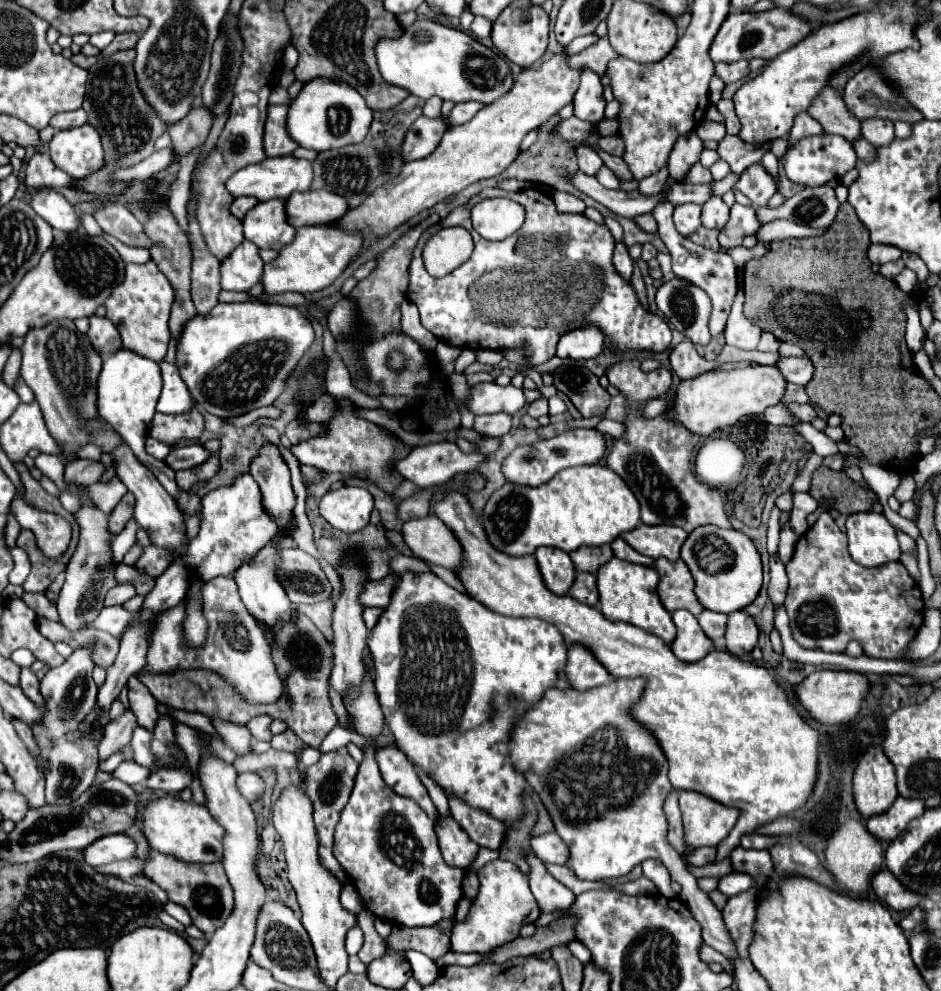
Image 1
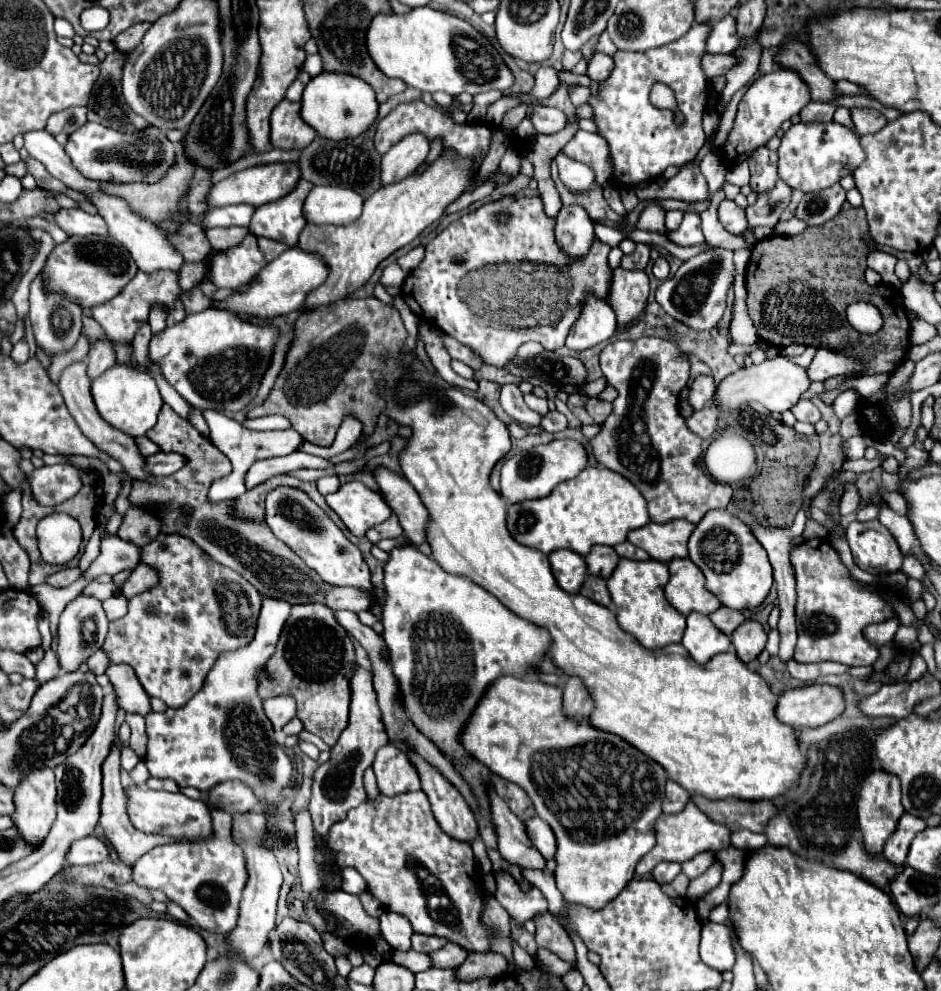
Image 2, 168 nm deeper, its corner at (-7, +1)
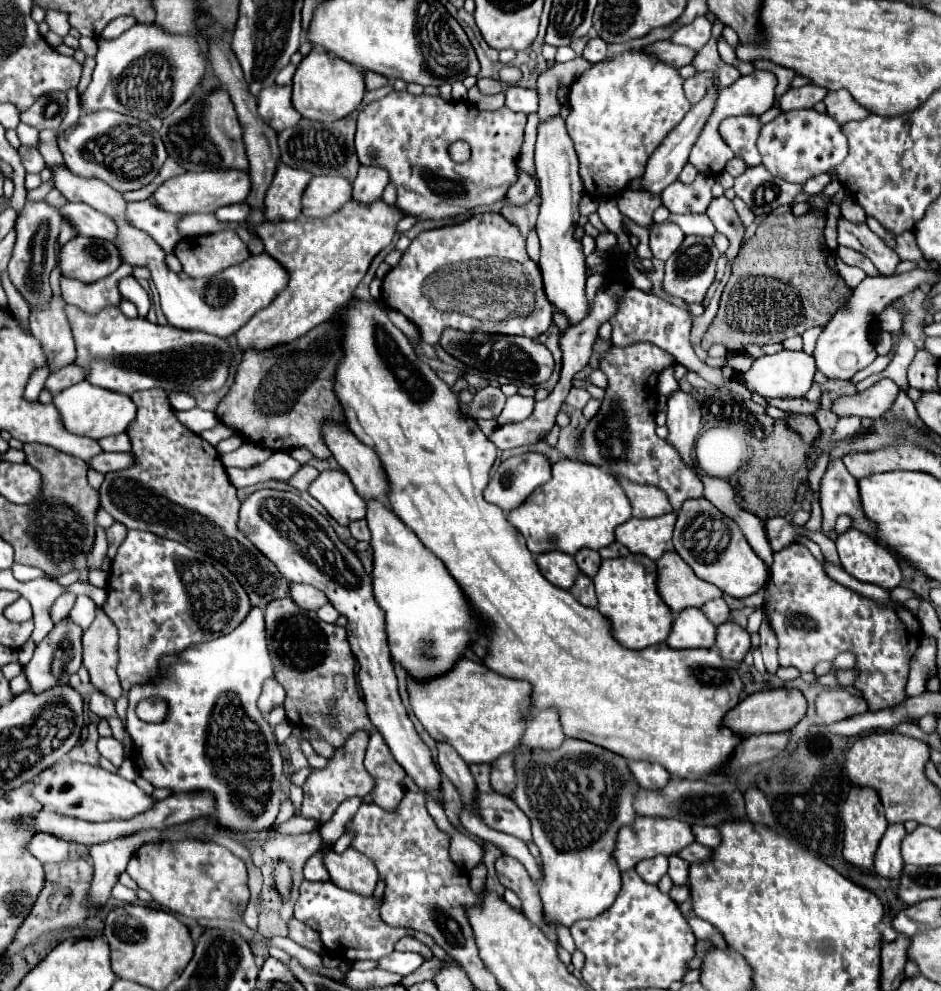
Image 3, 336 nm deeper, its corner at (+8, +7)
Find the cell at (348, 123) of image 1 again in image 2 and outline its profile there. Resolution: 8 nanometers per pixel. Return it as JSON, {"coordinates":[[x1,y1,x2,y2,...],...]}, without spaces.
{"coordinates":[[321,71,319,75,311,77,311,81,303,91,301,117,321,137,339,141,339,139,359,137,361,133,365,133,369,125,377,119,377,107,379,103,375,99,375,91,363,79,343,75,343,73]]}

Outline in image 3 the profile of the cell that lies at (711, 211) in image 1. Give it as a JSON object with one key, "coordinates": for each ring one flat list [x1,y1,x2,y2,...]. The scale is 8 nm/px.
{"coordinates":[[724,195,718,197,718,199,712,199,708,209,706,209,706,215,712,219,712,223,716,225,716,229,728,237,730,241,730,247,728,251,724,253,728,265,734,261,734,257,738,255,738,249,744,241,744,227,734,211,734,205,730,199,726,199]]}

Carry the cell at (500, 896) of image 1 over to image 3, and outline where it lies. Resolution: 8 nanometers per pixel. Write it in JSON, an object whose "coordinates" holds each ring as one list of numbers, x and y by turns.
{"coordinates":[[394,951,392,955,380,959,380,961,378,961,378,967,380,967,380,969,386,969,386,971,400,973,400,975,410,975,410,973,416,971,422,963,424,963,424,957,422,957,420,953]]}

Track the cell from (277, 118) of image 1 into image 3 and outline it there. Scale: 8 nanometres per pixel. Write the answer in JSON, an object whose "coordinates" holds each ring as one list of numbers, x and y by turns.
{"coordinates":[[272,85,258,95,258,115,264,123,268,123,276,133,294,127,300,121,300,115,294,111,290,101,290,87]]}

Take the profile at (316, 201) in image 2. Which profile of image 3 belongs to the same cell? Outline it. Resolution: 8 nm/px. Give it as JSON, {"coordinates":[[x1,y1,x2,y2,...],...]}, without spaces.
{"coordinates":[[314,177,302,193,306,217,328,217,352,199,352,185,340,177]]}

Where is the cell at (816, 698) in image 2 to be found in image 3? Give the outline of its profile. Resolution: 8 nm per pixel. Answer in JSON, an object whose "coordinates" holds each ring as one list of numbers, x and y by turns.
{"coordinates":[[768,689,768,691,758,691,748,697,744,697,724,719,724,723,732,729,738,731,738,735,748,737,748,735,758,735,758,733,780,733,796,727,804,715,806,715,806,699,798,689]]}

